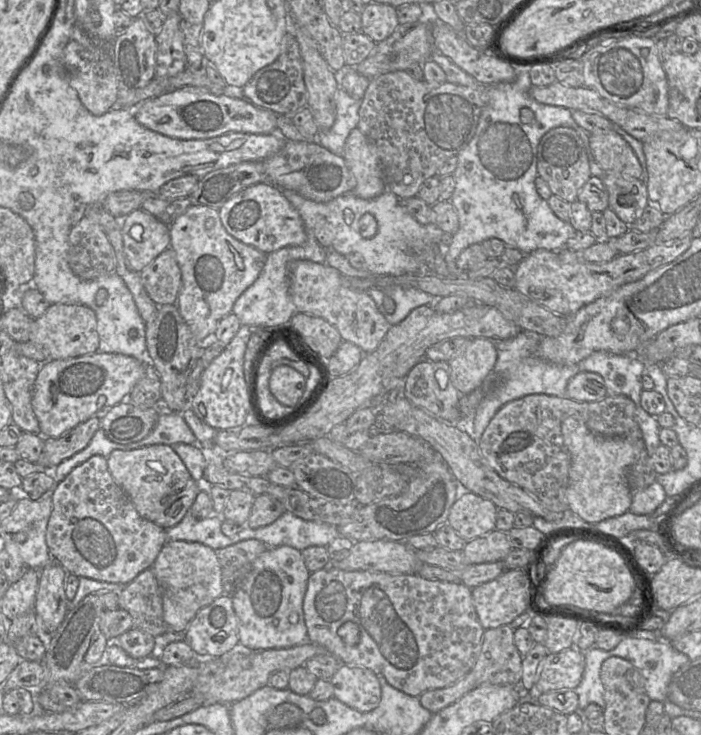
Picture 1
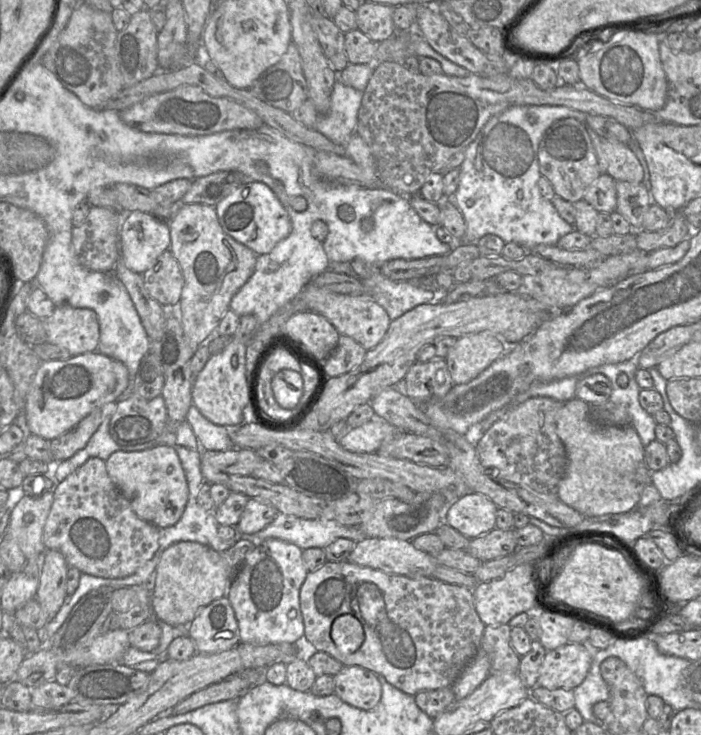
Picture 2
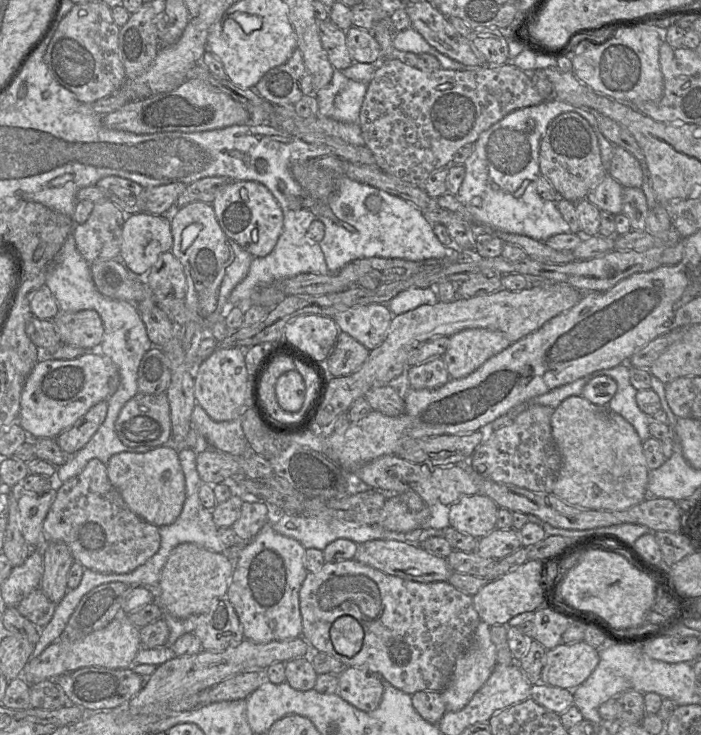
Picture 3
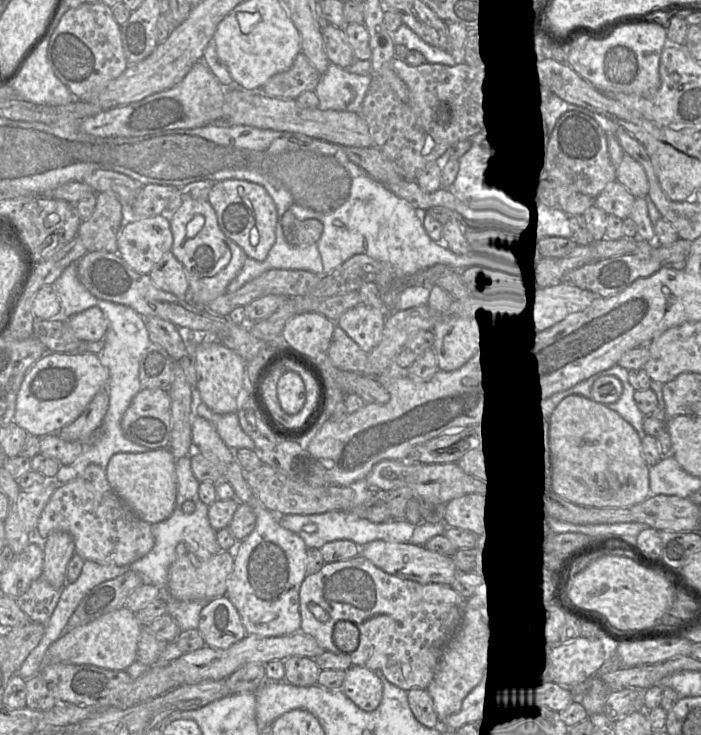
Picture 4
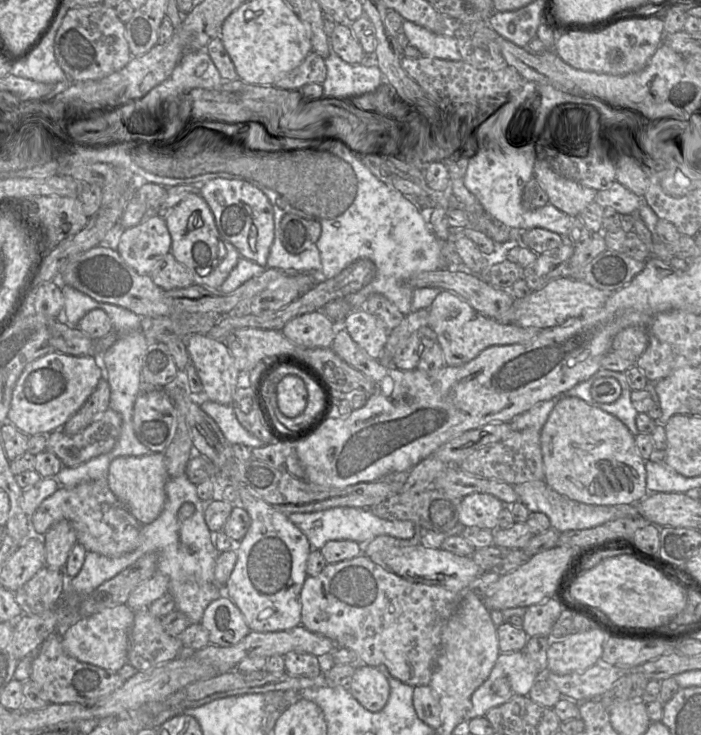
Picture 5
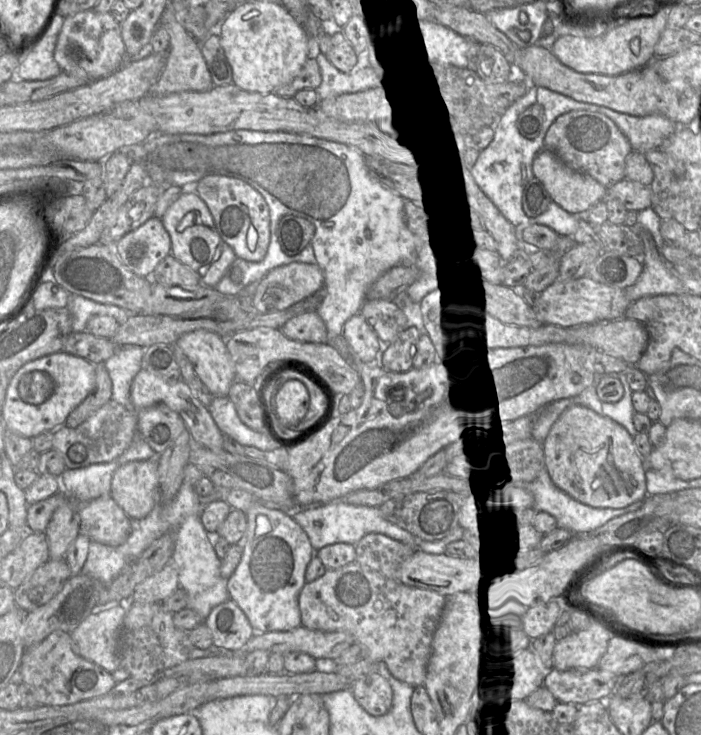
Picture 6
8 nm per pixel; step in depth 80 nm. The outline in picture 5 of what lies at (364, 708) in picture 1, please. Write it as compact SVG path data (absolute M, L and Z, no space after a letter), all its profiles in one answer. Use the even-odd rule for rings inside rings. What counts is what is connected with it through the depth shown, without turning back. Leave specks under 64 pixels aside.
M360 664L347 686L354 698L371 712L381 711L390 696L390 684L374 666Z

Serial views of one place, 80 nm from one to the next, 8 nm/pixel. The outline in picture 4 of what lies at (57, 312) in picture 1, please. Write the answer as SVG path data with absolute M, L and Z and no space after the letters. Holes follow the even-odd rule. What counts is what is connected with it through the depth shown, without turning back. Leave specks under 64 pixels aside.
M90 307L71 316L66 323L80 341L103 340L108 329L107 319L98 307Z

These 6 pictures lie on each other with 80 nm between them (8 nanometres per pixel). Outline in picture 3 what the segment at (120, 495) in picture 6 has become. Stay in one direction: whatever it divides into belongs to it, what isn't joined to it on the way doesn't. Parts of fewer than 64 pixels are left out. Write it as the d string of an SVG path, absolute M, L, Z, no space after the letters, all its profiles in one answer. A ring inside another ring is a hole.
M172 444L145 453L120 452L110 457L107 475L129 509L141 519L161 527L175 522L186 499L185 476Z

